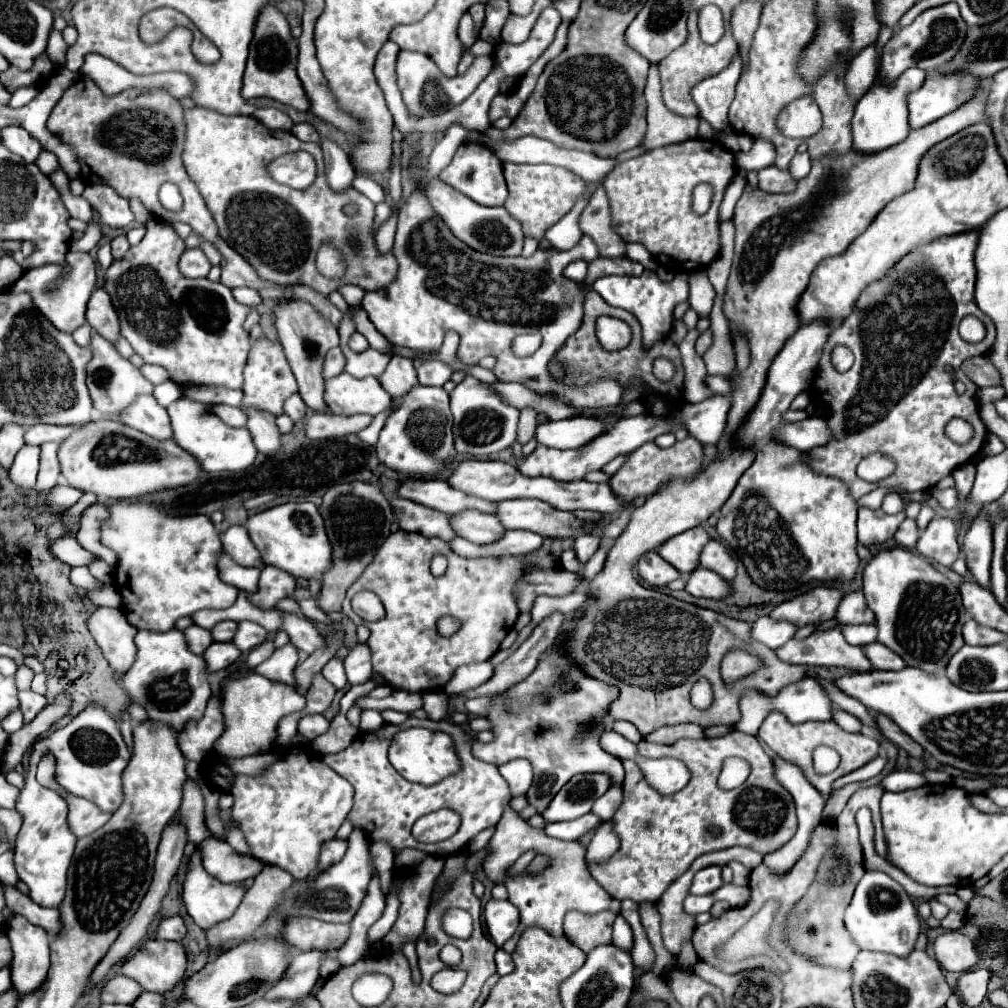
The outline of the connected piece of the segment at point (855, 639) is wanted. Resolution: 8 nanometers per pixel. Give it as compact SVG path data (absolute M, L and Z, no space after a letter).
M863 624L863 626L841 626L841 632L849 644L865 646L877 640L877 626L875 624Z

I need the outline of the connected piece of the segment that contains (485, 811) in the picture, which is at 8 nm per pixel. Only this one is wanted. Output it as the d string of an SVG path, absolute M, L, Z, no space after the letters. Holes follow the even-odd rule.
M409 716L408 719L400 726L393 724L385 724L381 728L381 732L377 734L359 734L349 748L345 748L339 756L337 754L325 754L321 756L321 760L333 768L337 774L341 774L345 780L351 782L351 786L355 788L355 800L353 800L353 808L347 814L347 820L353 824L353 828L365 832L365 836L371 842L387 842L395 854L399 854L399 850L403 848L419 848L431 856L451 856L457 854L465 848L465 844L469 844L469 840L479 834L481 830L495 826L499 822L499 818L503 816L505 808L509 806L511 800L511 792L509 786L505 784L503 776L499 774L495 764L485 764L483 760L475 758L471 752L471 744L473 744L473 734L467 728L461 728L457 724L453 724L450 720L441 720L438 722L429 719L419 719ZM411 727L423 727L433 731L451 732L455 736L457 742L457 750L459 750L459 758L461 758L461 772L455 776L449 776L433 786L419 786L419 784L411 784L405 778L401 778L401 774L389 764L387 760L387 750L389 744L393 740L393 736L401 729ZM439 808L449 808L455 810L461 816L461 826L459 830L443 842L437 844L421 844L413 838L411 834L411 826L417 818L421 818L423 814L435 812Z

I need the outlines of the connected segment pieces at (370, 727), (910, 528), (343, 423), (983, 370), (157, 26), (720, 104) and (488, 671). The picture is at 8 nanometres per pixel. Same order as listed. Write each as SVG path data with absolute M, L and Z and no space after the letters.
M365 710L365 712L361 714L361 724L359 724L359 728L361 728L363 732L375 732L381 724L383 724L383 718L381 718L381 714L379 714L377 710Z
M905 518L899 526L899 530L895 532L895 540L899 544L903 544L905 548L915 548L915 542L919 538L919 528L917 528L917 522L911 520L911 518Z
M309 414L305 418L305 432L307 438L337 438L345 434L357 434L359 430L367 428L371 416L357 414L357 416L335 416L335 414Z
M977 356L977 358L969 358L963 362L963 372L979 386L999 386L1001 384L1001 374L997 372L997 368L993 366L993 362L989 362L987 356Z
M159 8L159 10L153 10L153 12L149 12L149 14L145 14L141 18L139 34L141 34L143 42L157 44L157 42L161 42L177 26L189 26L191 32L199 32L191 24L191 20L187 16L183 16L181 12L171 10L171 8Z
M735 56L731 66L727 66L717 76L701 80L691 92L695 104L701 110L699 116L705 118L715 130L723 130L729 124L727 110L729 104L733 102L739 76L741 76L741 56Z
M491 662L461 666L455 672L455 676L449 680L451 684L445 686L445 692L449 696L453 696L453 694L465 694L467 690L473 690L473 688L485 684L485 680L489 680L489 676L493 676L493 670L495 670L495 666Z

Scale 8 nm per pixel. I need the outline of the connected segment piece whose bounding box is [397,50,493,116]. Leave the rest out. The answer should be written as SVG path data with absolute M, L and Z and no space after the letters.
M401 50L397 56L397 86L403 92L403 102L407 104L411 114L417 116L429 116L429 114L441 114L457 104L461 104L465 98L473 94L473 90L479 86L479 82L486 78L493 68L493 60L489 56L475 58L473 66L463 76L447 78L439 68L435 68L433 60L421 52Z

